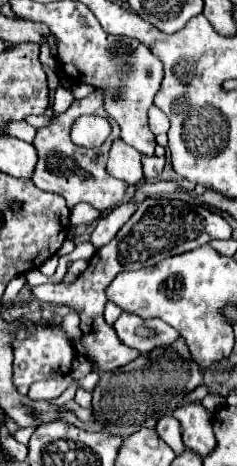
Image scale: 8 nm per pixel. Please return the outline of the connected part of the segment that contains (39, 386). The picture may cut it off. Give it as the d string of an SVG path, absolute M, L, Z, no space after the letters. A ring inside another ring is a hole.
M60 376L60 378L52 378L48 382L36 382L30 386L28 396L32 396L32 400L52 400L58 398L70 384L70 376Z

